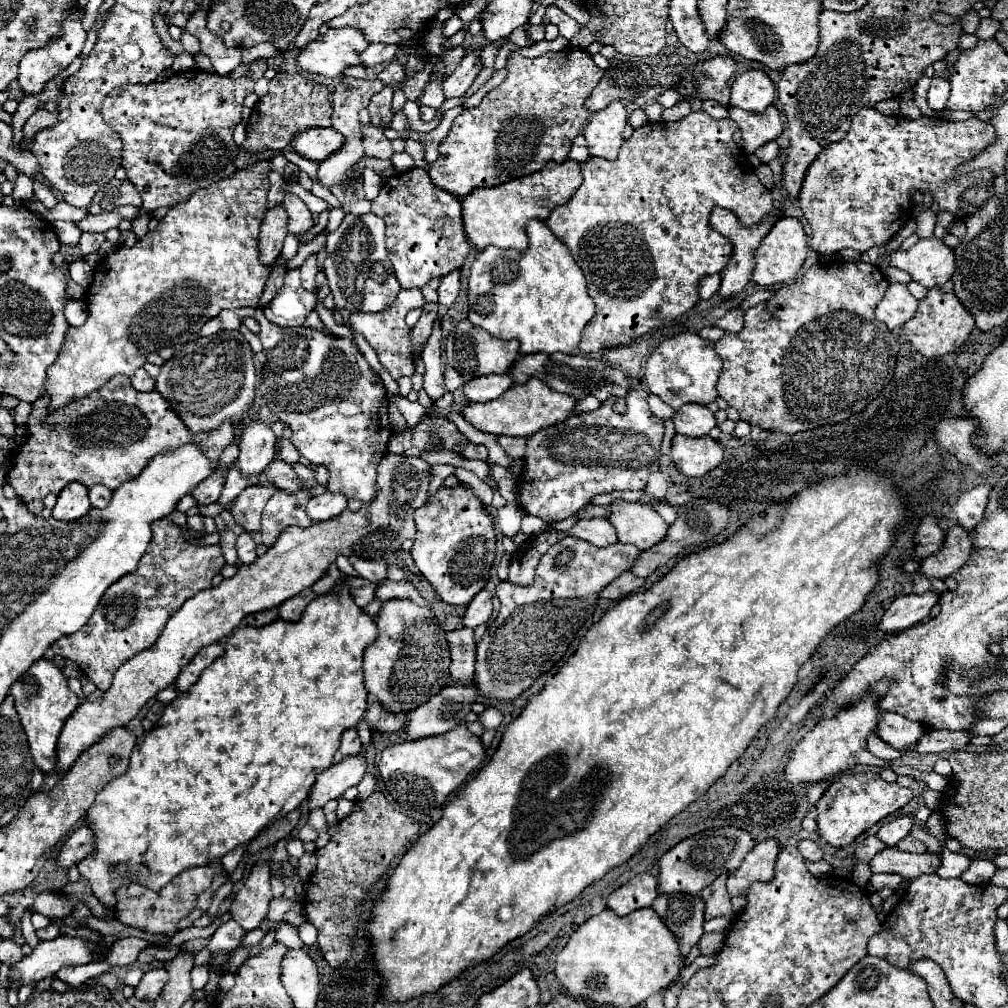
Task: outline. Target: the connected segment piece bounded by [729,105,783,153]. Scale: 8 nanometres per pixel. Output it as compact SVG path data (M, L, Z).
M769 105L767 111L763 111L763 113L729 109L729 117L743 131L743 145L745 145L747 153L753 153L763 143L777 139L783 131L781 115L779 115L779 109L775 105Z

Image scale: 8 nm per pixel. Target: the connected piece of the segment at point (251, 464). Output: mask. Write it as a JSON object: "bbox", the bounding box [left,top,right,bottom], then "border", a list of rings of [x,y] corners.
{"bbox":[237,421,275,475],"border":[[[249,421],[245,425],[243,437],[241,437],[241,453],[237,457],[237,467],[241,475],[261,475],[263,469],[273,461],[275,453],[275,433],[269,425],[261,421]]]}

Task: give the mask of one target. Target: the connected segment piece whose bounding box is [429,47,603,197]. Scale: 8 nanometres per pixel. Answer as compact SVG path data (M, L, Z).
M565 47L557 53L545 53L535 59L527 59L519 53L511 53L507 59L507 77L505 81L489 91L481 105L473 109L463 109L461 115L455 117L447 137L439 145L439 157L429 167L431 181L451 191L457 197L467 197L475 189L483 187L495 187L501 183L507 183L517 177L525 177L535 173L537 169L543 169L547 161L563 163L567 159L571 141L583 133L591 113L585 109L585 101L595 89L595 85L603 77L603 69L599 69L591 55L585 49L579 47Z

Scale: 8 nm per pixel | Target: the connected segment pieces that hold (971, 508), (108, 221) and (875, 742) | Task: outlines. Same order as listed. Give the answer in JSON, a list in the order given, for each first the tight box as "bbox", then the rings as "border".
[{"bbox":[955,485,991,533],"border":[[[977,485],[959,497],[955,505],[955,515],[959,525],[965,527],[967,533],[973,533],[977,523],[981,523],[989,493],[991,493],[991,485]]]},{"bbox":[77,207,137,233],"border":[[[119,207],[113,211],[105,211],[99,215],[89,215],[85,219],[81,219],[77,225],[81,231],[89,231],[89,233],[105,233],[111,227],[117,227],[121,219],[133,219],[137,215],[135,207]]]},{"bbox":[867,733,903,761],"border":[[[875,733],[869,735],[869,739],[867,739],[867,749],[869,749],[875,757],[881,757],[881,759],[885,759],[885,761],[893,761],[893,759],[899,759],[899,757],[903,755],[901,751],[897,751],[897,749],[893,749],[893,747],[889,747],[887,743],[883,743]]]}]

